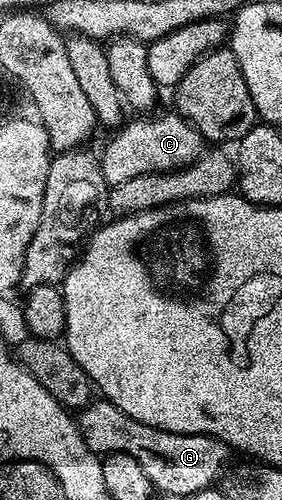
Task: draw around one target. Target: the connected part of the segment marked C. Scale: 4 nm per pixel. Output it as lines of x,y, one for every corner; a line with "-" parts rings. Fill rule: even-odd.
178,112
139,115
136,121
128,120
118,126
101,152
101,168
108,186
137,179
146,173
169,173
192,165
205,151
203,137

